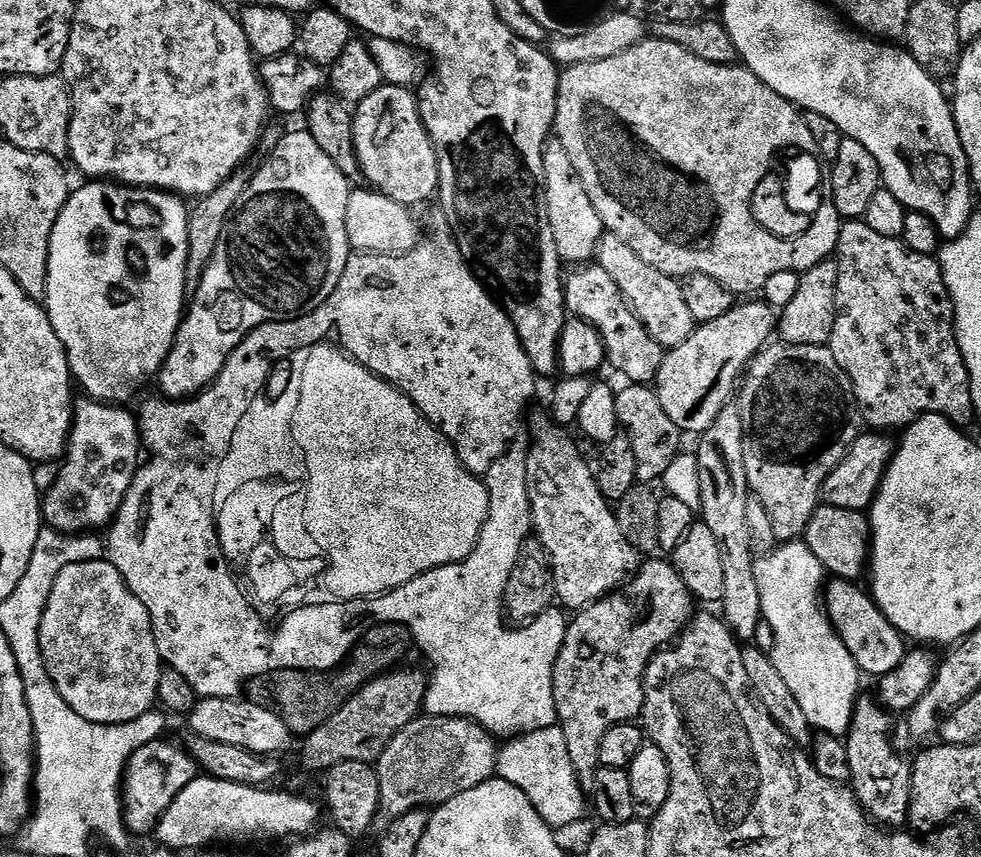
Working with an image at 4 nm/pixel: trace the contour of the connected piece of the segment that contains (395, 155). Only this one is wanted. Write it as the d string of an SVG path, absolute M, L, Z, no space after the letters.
M381 84L378 90L374 90L374 94L370 94L370 98L362 98L360 104L355 105L354 115L352 118L352 125L354 126L354 150L356 151L356 157L360 163L360 169L364 172L364 180L375 191L383 194L386 198L394 198L394 202L399 204L406 204L409 206L417 206L423 200L433 199L434 196L434 153L432 150L432 139L430 134L426 130L422 118L420 117L420 102L417 93L412 88L403 88L402 86L394 86L393 84Z

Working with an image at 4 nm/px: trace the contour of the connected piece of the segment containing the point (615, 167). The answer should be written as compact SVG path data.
M659 38L639 40L634 46L620 54L614 54L612 58L574 64L561 71L554 136L562 142L562 146L566 146L566 154L570 154L570 162L574 162L574 170L578 178L582 178L582 186L586 186L586 194L590 194L590 202L594 202L594 210L598 210L598 218L602 218L605 229L622 238L622 242L626 242L626 246L630 246L630 250L634 250L634 254L638 254L642 262L654 266L654 270L662 270L662 274L677 278L691 272L707 274L717 282L722 282L722 286L726 286L726 290L733 294L760 294L763 293L766 278L770 278L770 274L803 274L814 270L814 266L818 266L822 261L835 257L842 218L838 214L838 206L834 206L830 198L822 200L820 208L812 217L810 228L797 237L776 237L764 230L752 217L751 196L755 187L766 178L773 167L771 164L776 152L782 151L783 148L794 148L792 150L797 153L815 153L816 147L814 137L804 121L804 112L786 98L782 98L782 94L770 90L770 86L766 86L766 82L759 80L748 68L736 64L706 62L706 58L698 58L698 54L690 54L690 50L682 50L682 46L674 46L674 42Z

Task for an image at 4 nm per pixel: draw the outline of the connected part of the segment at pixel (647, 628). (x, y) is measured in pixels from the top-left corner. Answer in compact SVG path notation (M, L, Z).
M667 559L652 560L649 564L648 561L641 563L640 567L636 569L636 575L631 577L623 586L617 588L615 592L609 592L607 596L597 600L596 603L589 604L587 608L577 611L573 615L576 617L571 617L566 630L566 638L562 642L562 650L554 662L554 706L556 707L556 719L559 728L562 730L562 734L566 736L567 753L570 754L570 761L573 762L573 768L581 785L591 785L592 778L595 776L597 768L600 767L600 743L606 734L606 730L610 730L619 724L633 723L643 713L644 675L648 669L648 661L687 625L694 612L692 604L694 605L694 597L690 594L686 582L682 582L682 578L673 564Z

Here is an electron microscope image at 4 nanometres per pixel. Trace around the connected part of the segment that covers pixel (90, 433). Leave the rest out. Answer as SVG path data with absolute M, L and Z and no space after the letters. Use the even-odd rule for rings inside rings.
M80 398L73 403L72 406L72 433L68 435L68 450L62 457L60 464L60 473L58 474L58 482L54 482L54 486L48 491L42 500L42 520L47 527L54 529L56 532L67 532L69 534L88 534L93 530L107 529L112 521L116 519L118 510L122 506L122 502L126 498L126 494L130 490L130 486L134 482L136 472L142 463L142 441L140 438L140 425L137 417L127 412L127 407L117 406L114 404L102 404L99 400L91 398Z

